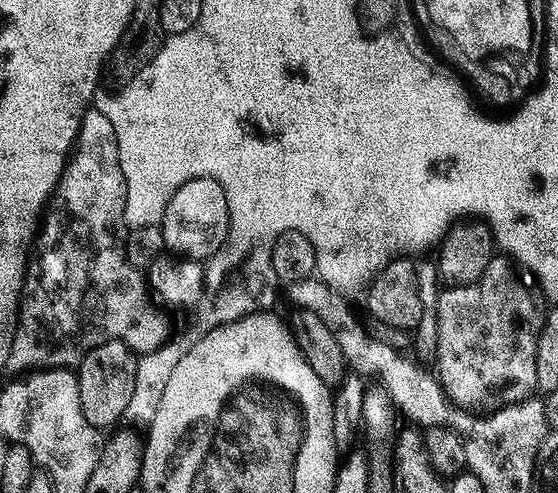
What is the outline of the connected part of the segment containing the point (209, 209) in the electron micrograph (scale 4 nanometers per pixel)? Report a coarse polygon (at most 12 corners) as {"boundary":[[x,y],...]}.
{"boundary":[[194,177],[163,208],[163,243],[206,262],[225,243],[221,183]]}

